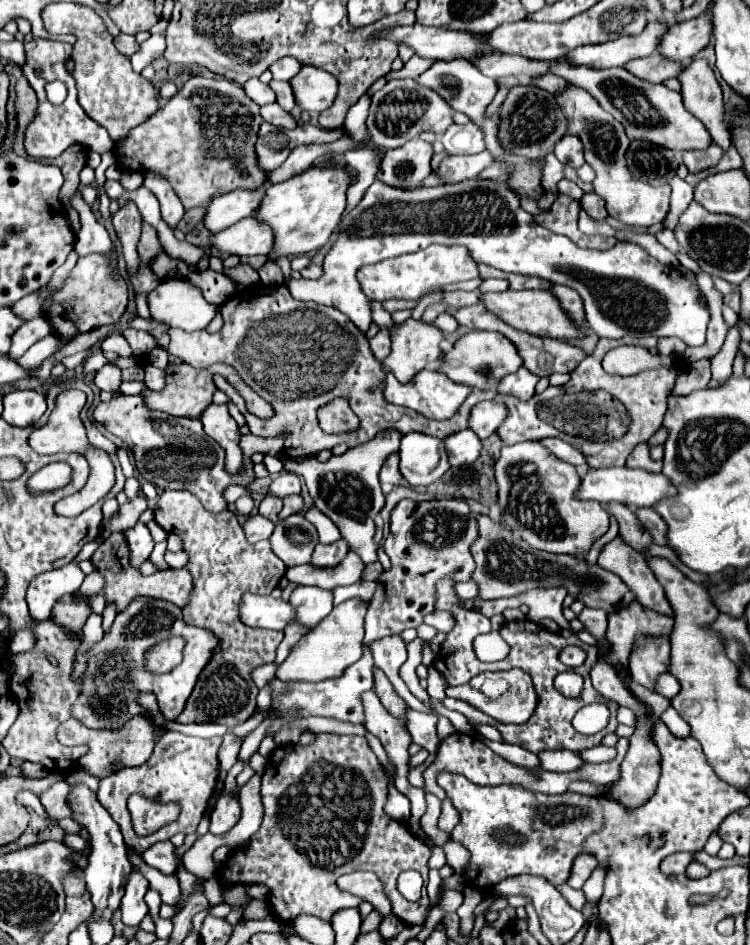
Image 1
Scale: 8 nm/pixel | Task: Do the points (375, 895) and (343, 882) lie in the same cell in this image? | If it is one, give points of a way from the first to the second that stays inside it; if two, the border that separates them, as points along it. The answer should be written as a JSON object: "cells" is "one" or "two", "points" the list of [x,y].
{"cells":"one","points":[[359,885]]}

